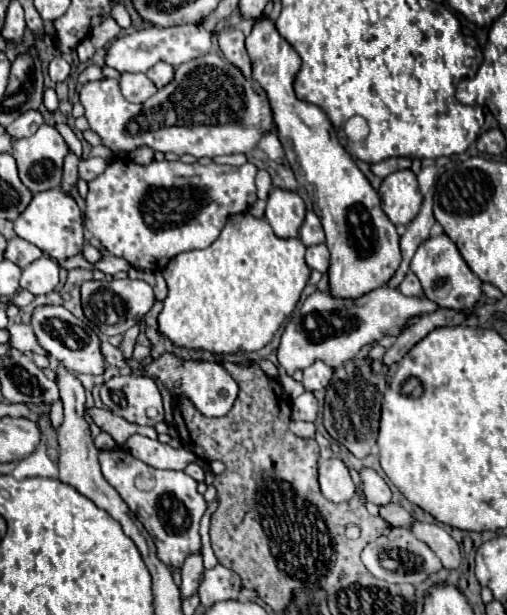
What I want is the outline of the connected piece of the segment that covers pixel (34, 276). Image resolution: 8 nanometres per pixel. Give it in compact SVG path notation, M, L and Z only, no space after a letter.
M42 256L22 270L20 286L32 294L50 294L58 286L58 270L60 266L56 260Z

